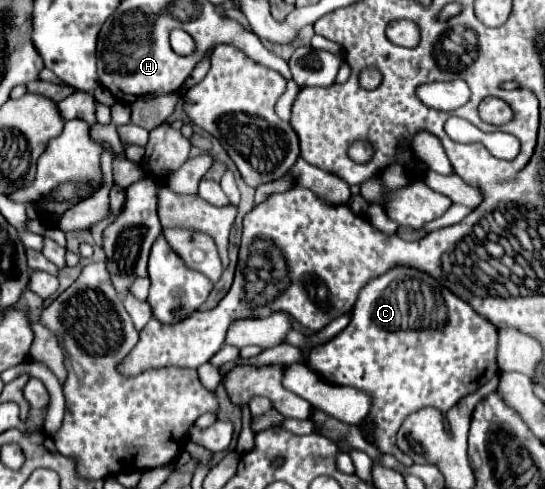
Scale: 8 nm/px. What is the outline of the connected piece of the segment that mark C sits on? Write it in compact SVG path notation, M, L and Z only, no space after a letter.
M397 265L383 275L371 279L361 291L353 305L351 323L329 343L319 343L309 355L309 365L317 369L327 381L333 379L337 385L349 385L373 395L373 409L367 415L375 423L373 441L379 451L397 457L403 465L413 465L413 459L405 455L397 443L395 435L403 419L423 407L435 407L447 411L465 397L469 391L479 389L497 371L497 329L495 325L479 315L467 301L453 295L435 277L425 271Z

